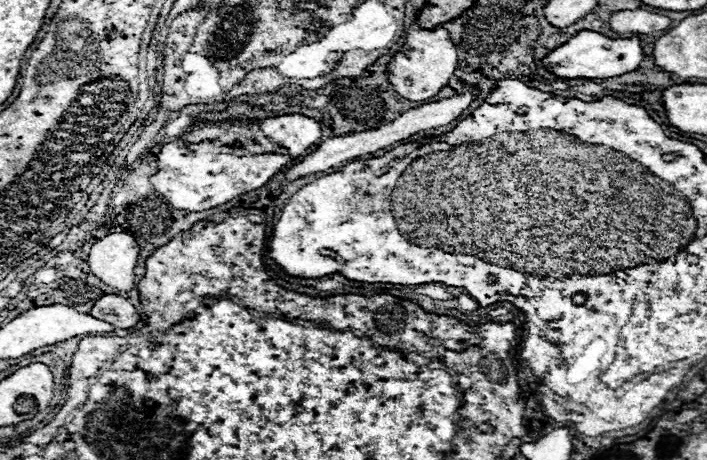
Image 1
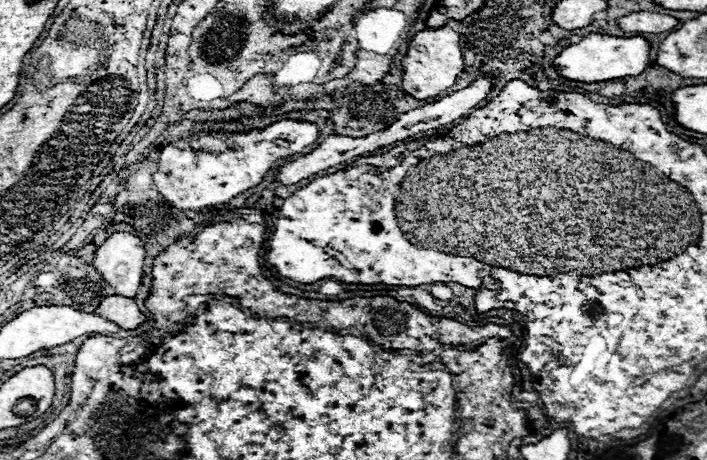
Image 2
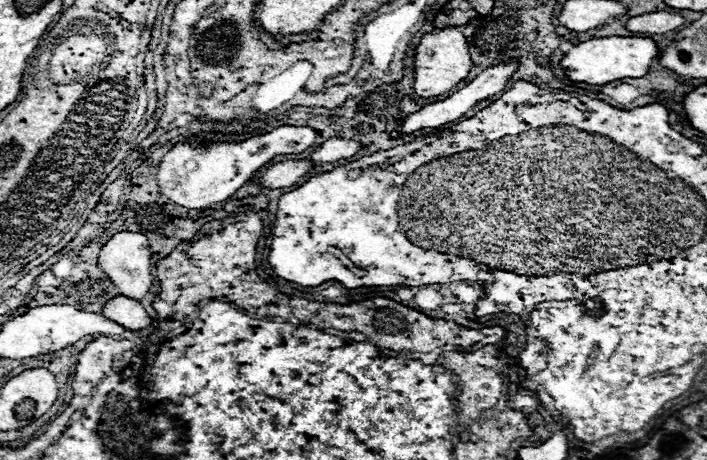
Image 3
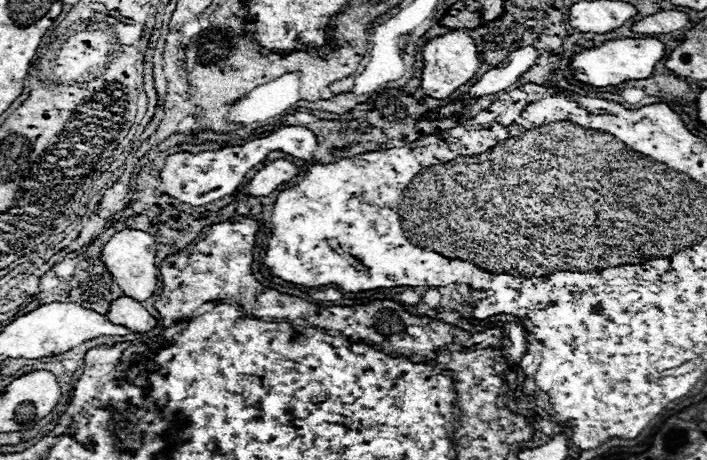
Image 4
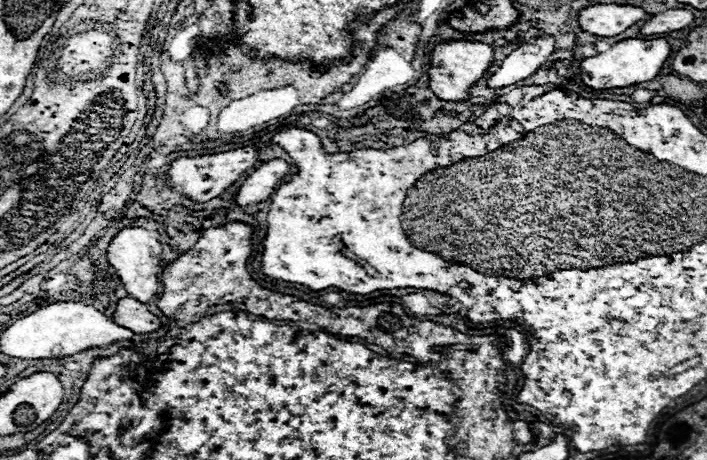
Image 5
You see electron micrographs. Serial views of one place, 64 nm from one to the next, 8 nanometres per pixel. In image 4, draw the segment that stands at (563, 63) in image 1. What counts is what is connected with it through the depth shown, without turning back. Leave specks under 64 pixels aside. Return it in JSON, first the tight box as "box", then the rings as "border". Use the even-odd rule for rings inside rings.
{"box":[570,38,664,86],"border":[[[616,38],[606,40],[602,46],[584,48],[570,60],[572,76],[590,86],[616,86],[626,80],[648,78],[658,60],[664,58],[664,44],[656,38]]]}

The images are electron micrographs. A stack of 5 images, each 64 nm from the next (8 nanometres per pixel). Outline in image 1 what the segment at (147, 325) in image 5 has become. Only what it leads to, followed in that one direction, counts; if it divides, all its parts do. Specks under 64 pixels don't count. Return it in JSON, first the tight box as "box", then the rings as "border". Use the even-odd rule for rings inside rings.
{"box":[90,294,140,330],"border":[[[106,294],[98,298],[90,314],[100,320],[108,320],[108,324],[112,324],[114,328],[122,328],[122,330],[132,328],[134,324],[140,322],[140,314],[136,312],[136,308],[118,294]]]}

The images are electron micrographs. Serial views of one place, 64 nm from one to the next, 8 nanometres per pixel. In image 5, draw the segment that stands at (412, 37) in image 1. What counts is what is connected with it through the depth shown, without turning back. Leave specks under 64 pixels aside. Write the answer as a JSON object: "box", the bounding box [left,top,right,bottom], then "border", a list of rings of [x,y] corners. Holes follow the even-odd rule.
{"box":[428,40,492,100],"border":[[[444,40],[438,42],[430,54],[428,68],[428,88],[440,100],[462,100],[468,88],[482,78],[488,64],[492,62],[492,48],[488,44],[470,42],[470,40]]]}

